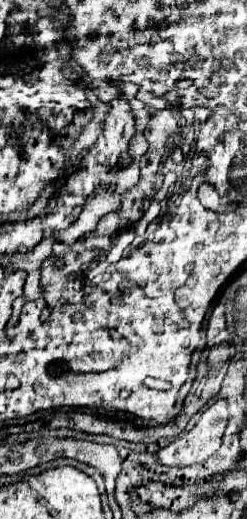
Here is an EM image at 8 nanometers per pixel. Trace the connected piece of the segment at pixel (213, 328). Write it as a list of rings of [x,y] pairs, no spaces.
[[[217,304],[213,308],[211,318],[209,318],[207,338],[209,338],[209,348],[213,348],[217,344],[229,344],[231,342],[231,336],[227,332],[227,324],[225,324],[225,304]]]

